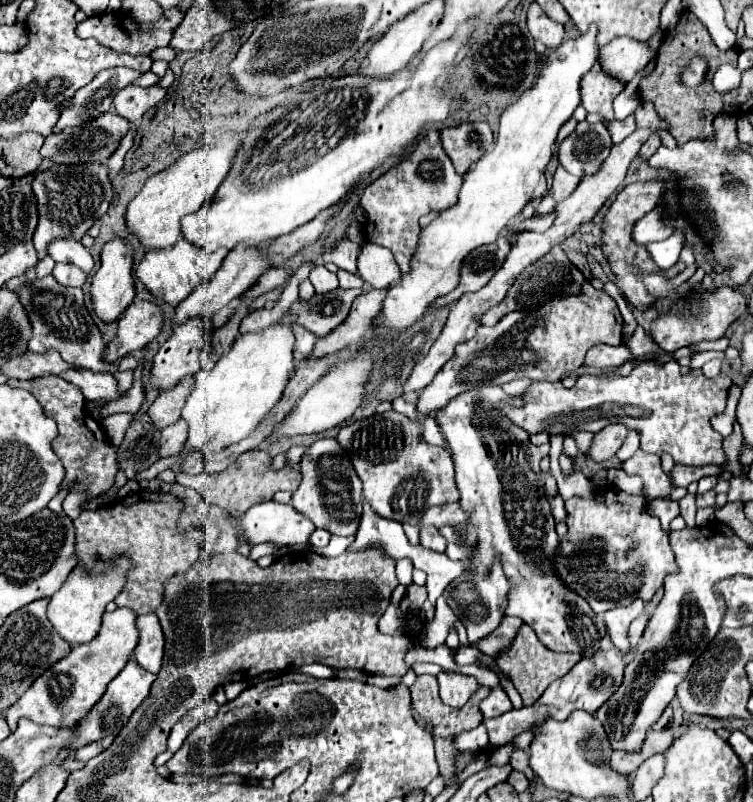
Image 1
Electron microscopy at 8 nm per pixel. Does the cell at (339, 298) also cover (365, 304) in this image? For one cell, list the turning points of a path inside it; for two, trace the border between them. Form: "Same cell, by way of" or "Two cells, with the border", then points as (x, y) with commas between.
Two cells, with the border (317, 337), (324, 338), (324, 335), (331, 334), (336, 327), (339, 327), (340, 323), (347, 319), (353, 302), (359, 296)

